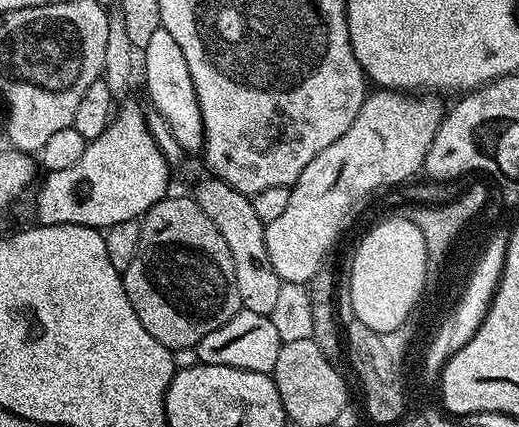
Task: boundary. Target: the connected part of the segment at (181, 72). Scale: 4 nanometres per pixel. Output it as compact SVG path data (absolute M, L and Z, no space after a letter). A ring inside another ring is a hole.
M160 26L142 50L142 58L145 63L142 80L145 89L148 90L148 99L152 102L151 110L166 121L169 132L174 135L184 153L203 152L202 111L198 105L198 95L194 93L194 81L190 81L186 57L182 53L182 48L178 46L178 41L174 41L174 37L170 37L170 33L166 33L166 29Z

